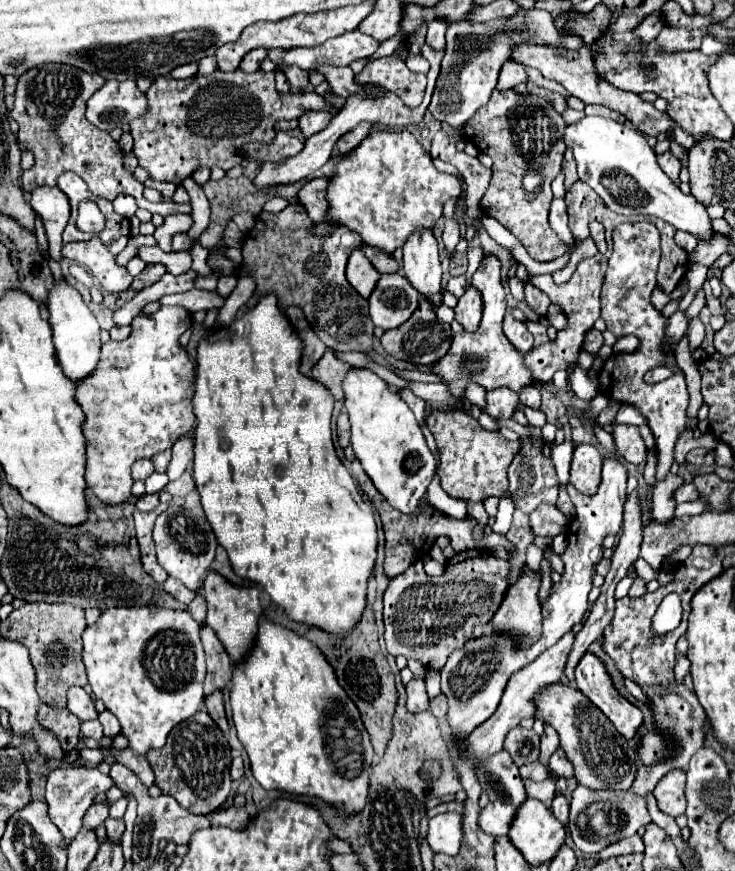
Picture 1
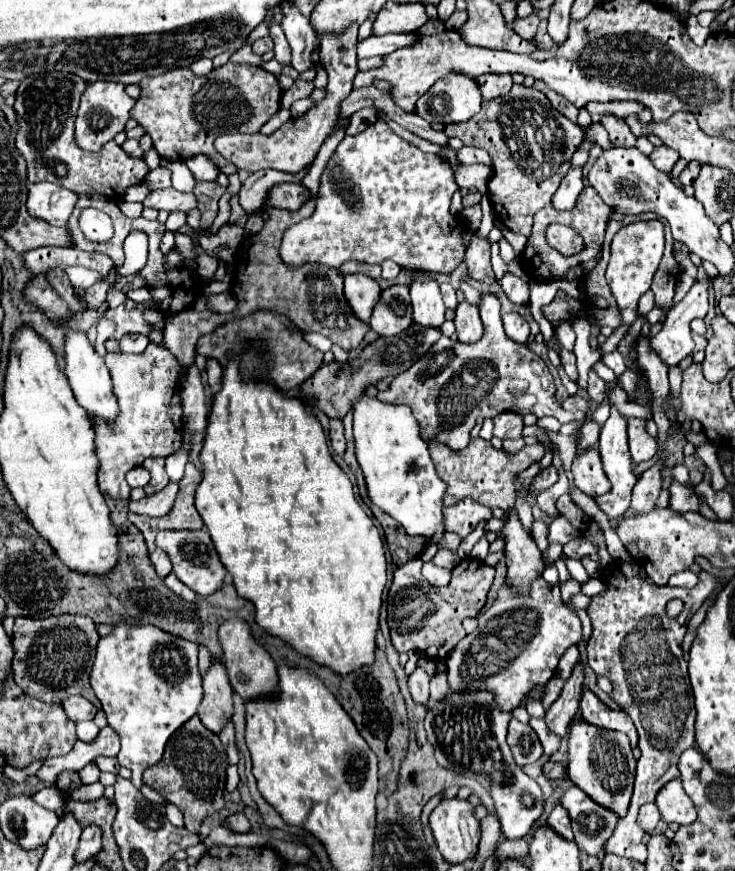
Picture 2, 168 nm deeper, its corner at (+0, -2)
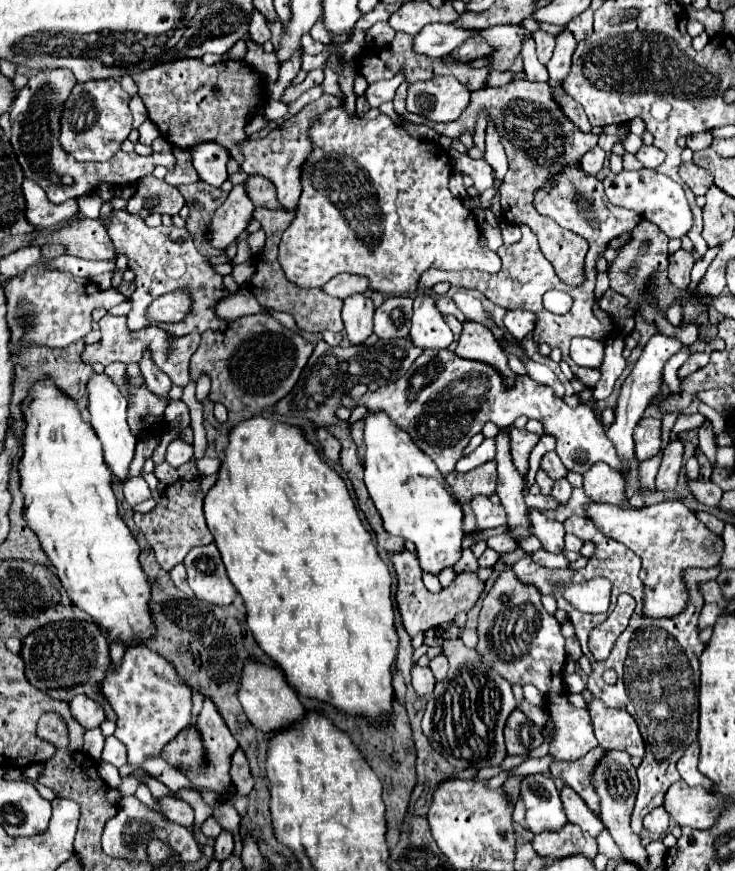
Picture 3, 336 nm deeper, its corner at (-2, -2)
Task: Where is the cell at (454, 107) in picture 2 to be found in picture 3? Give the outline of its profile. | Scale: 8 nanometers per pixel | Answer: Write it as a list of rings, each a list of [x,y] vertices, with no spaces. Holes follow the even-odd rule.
[[[433,76],[409,84],[407,112],[423,114],[433,122],[451,122],[469,106],[469,90],[453,76]]]

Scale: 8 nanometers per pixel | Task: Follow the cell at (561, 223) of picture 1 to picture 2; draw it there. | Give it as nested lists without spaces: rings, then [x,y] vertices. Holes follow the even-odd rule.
[[[581,168],[569,170],[569,174],[561,180],[557,194],[553,196],[553,208],[557,210],[571,210],[583,190],[583,172]]]

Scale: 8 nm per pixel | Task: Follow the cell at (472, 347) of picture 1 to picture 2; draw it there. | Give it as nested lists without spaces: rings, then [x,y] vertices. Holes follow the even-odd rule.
[[[481,294],[479,302],[481,310],[481,320],[485,326],[485,336],[475,342],[475,344],[463,344],[457,340],[451,340],[447,336],[441,336],[437,344],[431,346],[431,350],[425,354],[425,358],[417,360],[407,372],[399,374],[393,378],[391,386],[387,392],[379,392],[377,398],[381,402],[391,402],[391,404],[407,404],[413,410],[413,416],[419,422],[421,428],[421,438],[425,442],[437,440],[443,444],[449,444],[453,450],[461,450],[469,442],[469,432],[475,426],[479,414],[481,418],[493,418],[505,410],[517,412],[517,414],[527,414],[533,412],[535,416],[555,416],[559,422],[569,422],[569,420],[585,420],[583,412],[569,414],[563,408],[559,408],[555,400],[555,384],[553,378],[545,366],[545,362],[533,354],[527,346],[521,346],[513,340],[507,338],[503,332],[503,322],[501,322],[501,302],[495,294]]]

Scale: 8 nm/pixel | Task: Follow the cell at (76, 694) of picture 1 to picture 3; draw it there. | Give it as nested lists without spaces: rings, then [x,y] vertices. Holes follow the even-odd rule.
[[[85,694],[75,696],[75,698],[69,702],[69,706],[71,706],[73,718],[77,718],[77,722],[85,726],[85,730],[99,728],[101,722],[105,720],[105,714],[103,714],[103,708],[99,706],[99,702],[87,698]]]

